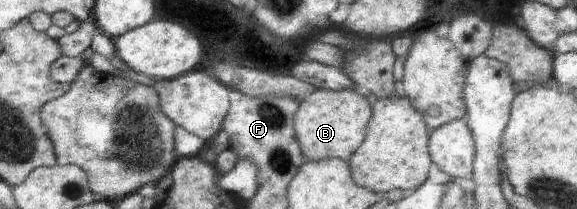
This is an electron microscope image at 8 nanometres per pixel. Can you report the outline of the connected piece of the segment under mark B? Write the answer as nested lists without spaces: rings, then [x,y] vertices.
[[[355,85],[340,90],[314,89],[307,94],[295,114],[295,135],[301,150],[309,160],[321,158],[350,158],[362,144],[372,118],[372,107],[366,93],[360,92]]]

